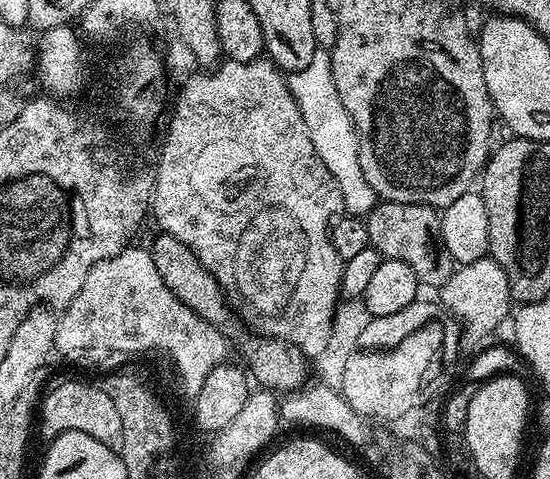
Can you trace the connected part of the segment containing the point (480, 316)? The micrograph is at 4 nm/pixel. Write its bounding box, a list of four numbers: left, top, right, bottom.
[440,255,512,341]

